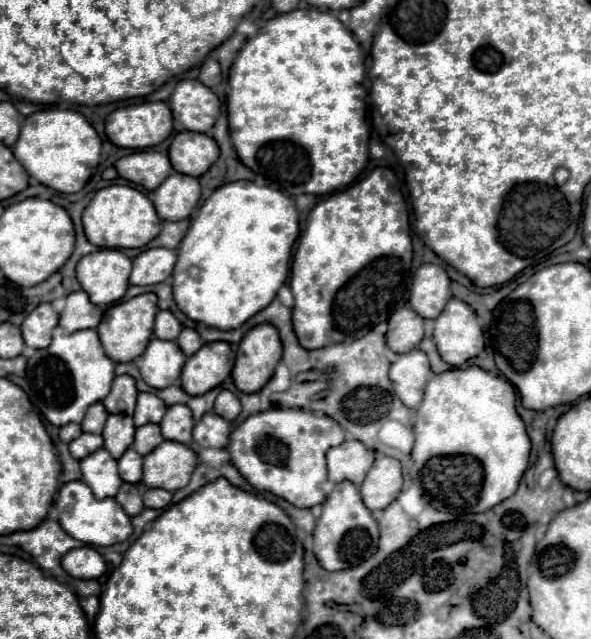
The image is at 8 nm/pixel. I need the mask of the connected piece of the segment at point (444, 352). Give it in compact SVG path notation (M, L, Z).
M452 297L434 321L434 343L442 361L462 367L488 348L483 328L468 303Z

